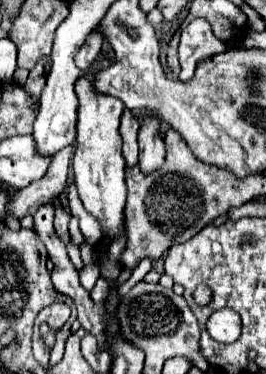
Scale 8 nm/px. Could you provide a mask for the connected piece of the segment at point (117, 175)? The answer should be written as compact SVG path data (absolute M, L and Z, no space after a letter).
M82 75L76 83L76 95L78 95L78 137L76 137L76 151L72 157L72 167L76 175L76 187L80 193L80 199L88 213L92 213L100 225L102 233L110 235L110 253L106 259L102 259L100 273L104 279L114 281L118 277L120 269L120 255L124 251L126 239L124 239L124 201L126 201L126 185L124 185L124 157L122 157L122 137L118 133L120 127L120 115L124 111L124 103L112 95L98 93L94 89L92 79Z

